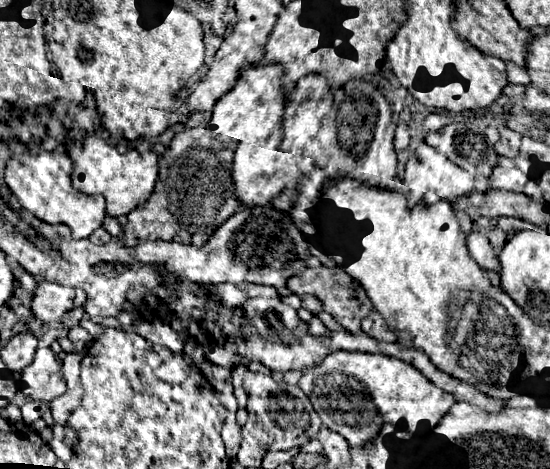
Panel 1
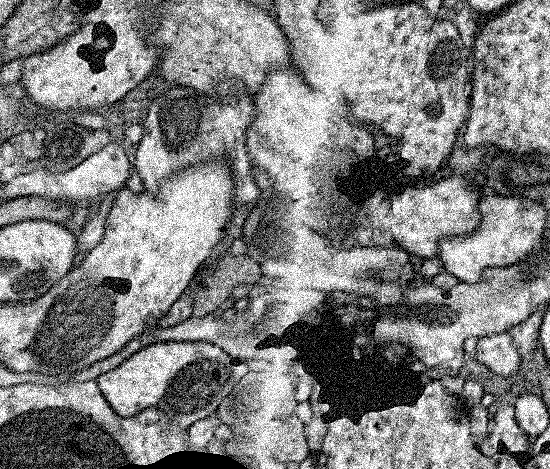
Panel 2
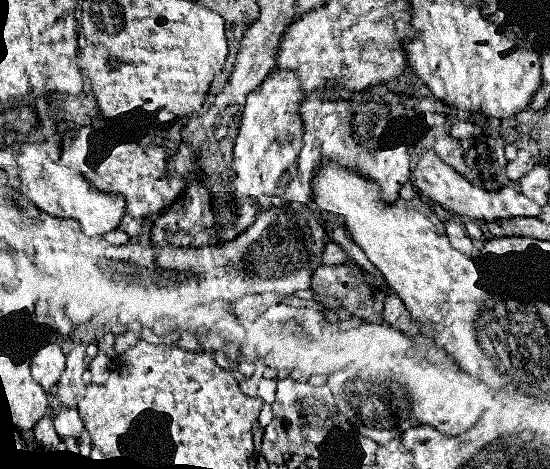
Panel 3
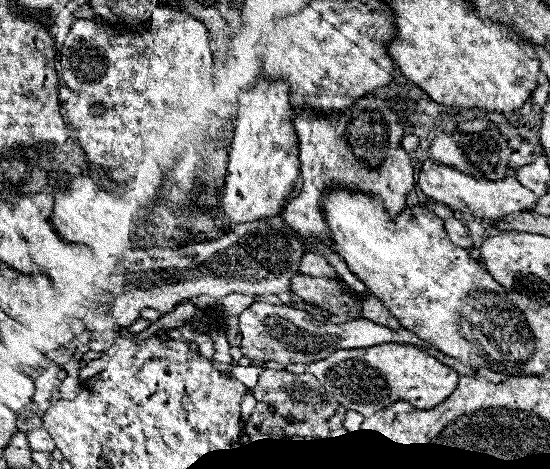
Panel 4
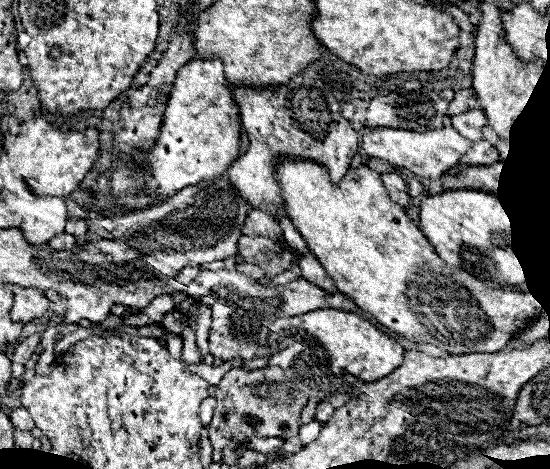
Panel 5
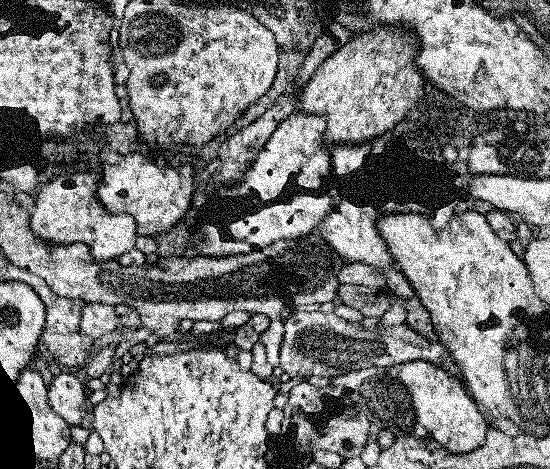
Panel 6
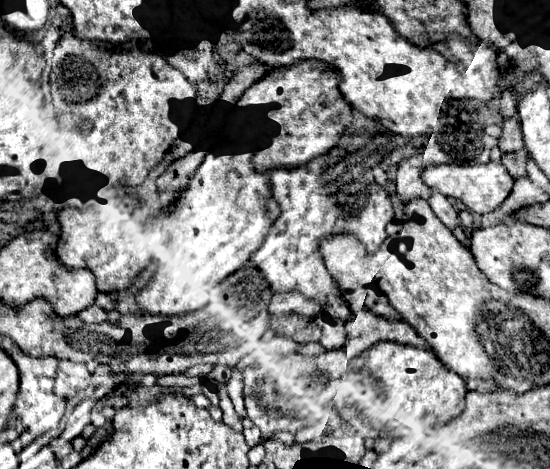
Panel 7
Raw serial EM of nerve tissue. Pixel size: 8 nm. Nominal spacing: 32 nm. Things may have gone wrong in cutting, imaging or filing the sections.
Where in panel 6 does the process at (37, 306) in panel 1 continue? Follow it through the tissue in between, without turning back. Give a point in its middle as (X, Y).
(99, 319)

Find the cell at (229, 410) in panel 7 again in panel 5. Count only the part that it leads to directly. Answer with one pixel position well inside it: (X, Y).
(191, 355)

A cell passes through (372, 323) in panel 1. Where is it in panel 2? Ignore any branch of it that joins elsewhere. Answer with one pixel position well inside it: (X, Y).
(182, 309)

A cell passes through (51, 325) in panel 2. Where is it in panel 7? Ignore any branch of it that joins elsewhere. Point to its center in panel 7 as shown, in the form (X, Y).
(432, 277)

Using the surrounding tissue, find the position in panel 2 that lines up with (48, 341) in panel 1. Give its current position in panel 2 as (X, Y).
(504, 401)

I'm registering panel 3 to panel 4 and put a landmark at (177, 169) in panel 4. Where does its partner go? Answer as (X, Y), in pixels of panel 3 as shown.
(177, 160)

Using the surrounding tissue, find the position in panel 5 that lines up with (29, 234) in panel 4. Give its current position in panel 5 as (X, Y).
(4, 191)

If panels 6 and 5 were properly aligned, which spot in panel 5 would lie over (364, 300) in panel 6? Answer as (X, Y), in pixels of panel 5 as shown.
(262, 254)

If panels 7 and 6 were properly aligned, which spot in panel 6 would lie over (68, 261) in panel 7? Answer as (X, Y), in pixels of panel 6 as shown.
(109, 206)

